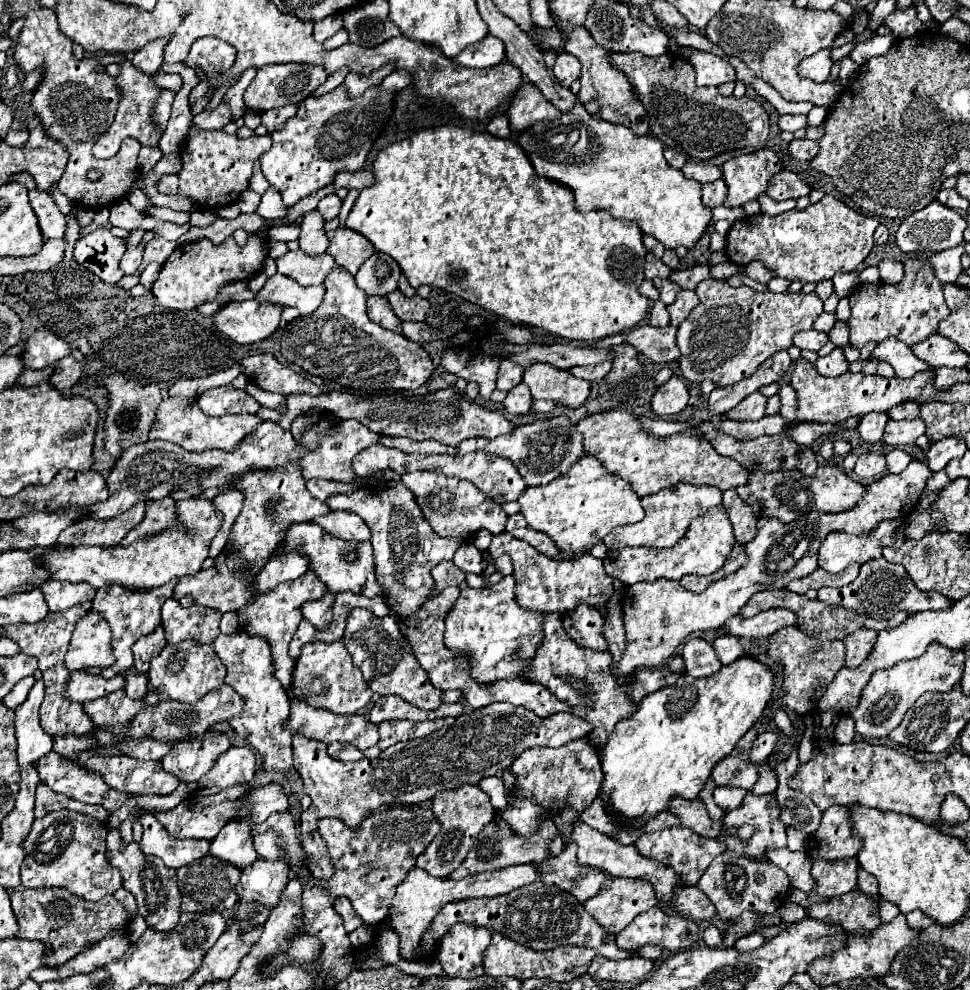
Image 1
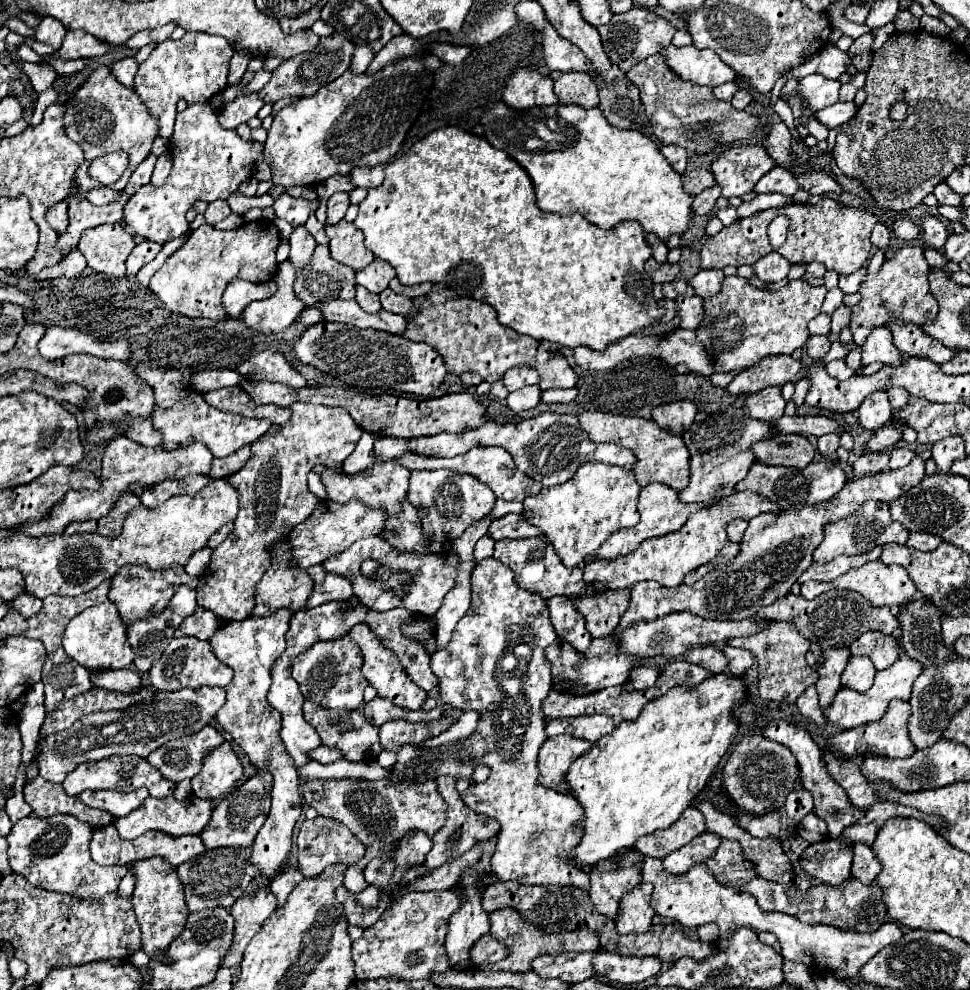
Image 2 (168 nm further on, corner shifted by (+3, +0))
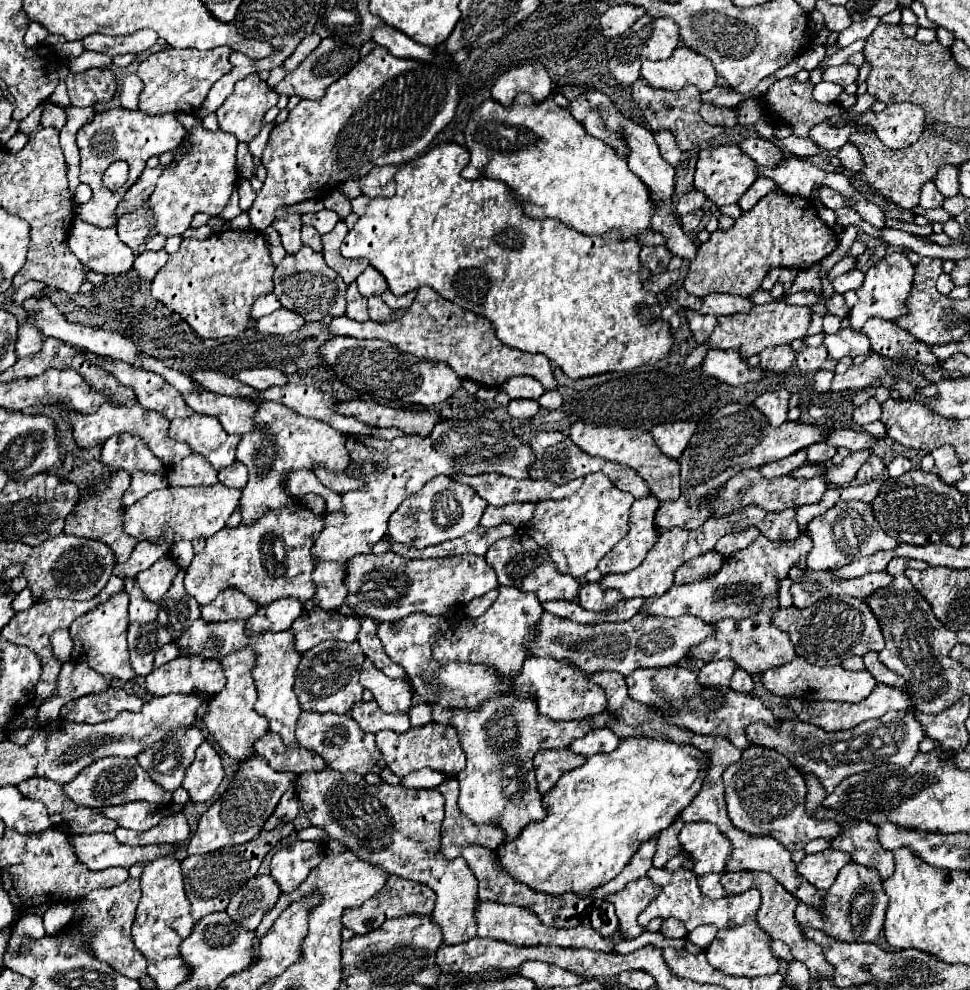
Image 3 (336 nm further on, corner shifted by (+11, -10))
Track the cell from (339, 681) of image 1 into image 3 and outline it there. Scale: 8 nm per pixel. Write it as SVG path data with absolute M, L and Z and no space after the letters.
M320 642L312 650L302 654L294 690L300 698L300 708L308 712L334 712L346 714L350 708L362 700L362 684L358 682L358 672L364 662L364 652L358 642Z

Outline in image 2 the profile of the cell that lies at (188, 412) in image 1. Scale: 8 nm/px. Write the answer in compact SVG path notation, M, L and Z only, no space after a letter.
M190 392L184 400L180 400L172 408L156 406L152 412L152 424L154 424L156 432L162 436L160 448L176 450L176 448L186 448L188 444L194 444L194 442L202 442L208 446L208 450L214 454L214 458L226 458L226 456L234 454L238 448L256 442L272 426L272 422L268 422L268 420L220 412L220 410L208 406L206 400L202 398L202 394L198 394L198 392Z

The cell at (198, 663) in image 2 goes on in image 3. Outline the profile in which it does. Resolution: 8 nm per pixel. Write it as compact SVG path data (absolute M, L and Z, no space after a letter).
M178 656L170 662L166 662L160 668L154 668L146 676L146 688L154 696L166 696L166 694L192 694L194 690L208 690L210 694L218 694L224 688L224 672L218 660L200 660L200 658L184 658Z

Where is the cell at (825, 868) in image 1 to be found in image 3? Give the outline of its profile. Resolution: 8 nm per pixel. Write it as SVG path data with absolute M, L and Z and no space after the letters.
M830 848L830 850L824 850L824 852L820 852L820 854L806 856L806 858L798 864L798 872L800 872L814 888L818 888L820 892L824 892L824 890L828 890L828 888L834 884L840 868L842 868L844 864L848 864L850 860L852 860L850 854L846 854L846 852L842 852L842 850Z

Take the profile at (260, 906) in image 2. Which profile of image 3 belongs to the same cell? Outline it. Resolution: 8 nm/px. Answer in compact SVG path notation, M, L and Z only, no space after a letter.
M258 874L232 896L226 912L238 924L246 926L248 930L256 930L262 916L276 904L278 896L278 882L270 874Z

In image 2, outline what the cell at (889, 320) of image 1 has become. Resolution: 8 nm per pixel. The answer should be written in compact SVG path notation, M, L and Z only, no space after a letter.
M906 246L898 250L892 258L888 258L876 274L866 274L858 292L860 302L852 308L850 330L856 346L864 344L868 334L874 328L888 326L894 320L924 326L932 324L938 316L938 302L928 290L928 262L924 258L924 250L920 246Z

